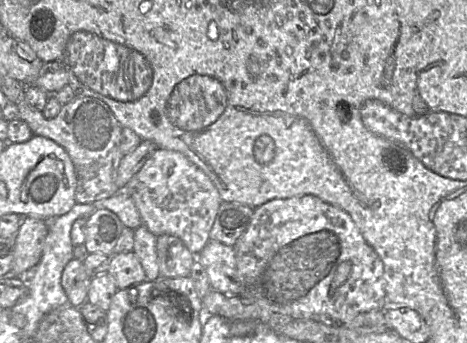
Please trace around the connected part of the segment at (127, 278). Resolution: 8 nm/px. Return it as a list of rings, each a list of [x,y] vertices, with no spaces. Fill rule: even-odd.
[[[133,251],[113,254],[108,274],[118,289],[126,289],[147,280],[144,269]]]

